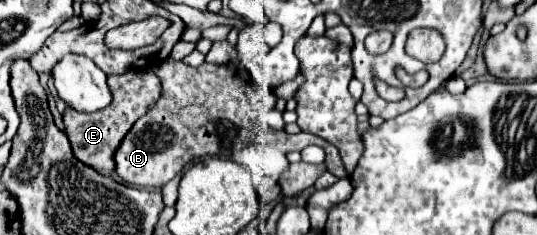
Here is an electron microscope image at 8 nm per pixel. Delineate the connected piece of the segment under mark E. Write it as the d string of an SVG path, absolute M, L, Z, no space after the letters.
M138 69L128 71L124 75L112 75L108 77L108 83L114 83L114 99L110 107L104 107L96 113L74 111L72 107L66 107L64 111L64 131L70 139L74 157L84 165L94 167L102 175L110 175L114 171L114 151L118 151L122 139L126 137L134 121L140 119L146 111L150 111L162 95L160 79L154 75L152 69Z

